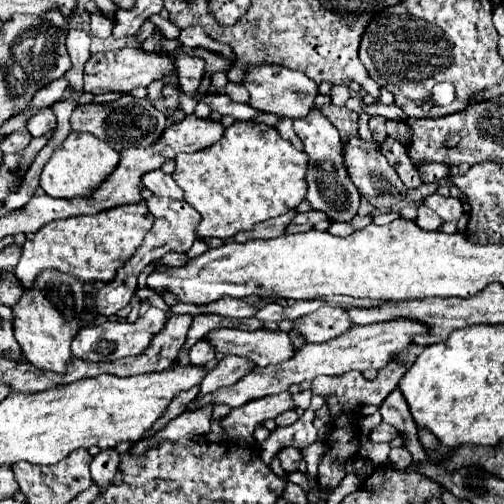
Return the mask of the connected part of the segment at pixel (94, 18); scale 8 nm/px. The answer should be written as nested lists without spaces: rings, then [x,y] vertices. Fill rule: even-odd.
[[[91,14],[91,36],[97,36],[101,40],[109,38],[113,30],[113,22],[103,14]]]

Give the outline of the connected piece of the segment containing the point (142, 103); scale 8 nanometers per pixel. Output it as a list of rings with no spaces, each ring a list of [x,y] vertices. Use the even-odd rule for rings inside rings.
[[[121,96],[111,104],[81,104],[71,114],[71,126],[75,132],[89,132],[107,142],[117,152],[127,150],[131,146],[153,146],[167,128],[165,122],[165,114],[157,112],[157,108],[147,98],[133,96]]]

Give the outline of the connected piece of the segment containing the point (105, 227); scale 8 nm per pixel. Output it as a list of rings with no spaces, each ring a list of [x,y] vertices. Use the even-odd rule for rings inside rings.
[[[145,202],[115,206],[95,216],[75,216],[49,222],[49,226],[43,226],[37,234],[27,234],[15,276],[21,280],[23,288],[33,286],[43,270],[59,270],[83,284],[111,282],[117,270],[137,252],[153,222],[155,218]]]

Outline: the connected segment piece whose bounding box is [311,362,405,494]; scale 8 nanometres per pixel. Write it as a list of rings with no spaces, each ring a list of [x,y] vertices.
[[[389,362],[389,366],[379,370],[379,376],[375,380],[367,380],[361,372],[347,372],[341,376],[317,376],[311,382],[311,392],[325,398],[325,404],[329,408],[329,416],[333,416],[333,424],[327,432],[327,452],[323,454],[319,462],[319,476],[317,484],[321,492],[331,494],[341,480],[345,478],[345,464],[353,462],[353,456],[359,454],[359,442],[361,442],[361,430],[357,424],[357,418],[361,418],[361,410],[369,404],[381,404],[389,392],[397,388],[397,382],[405,374],[405,368],[397,362]]]

